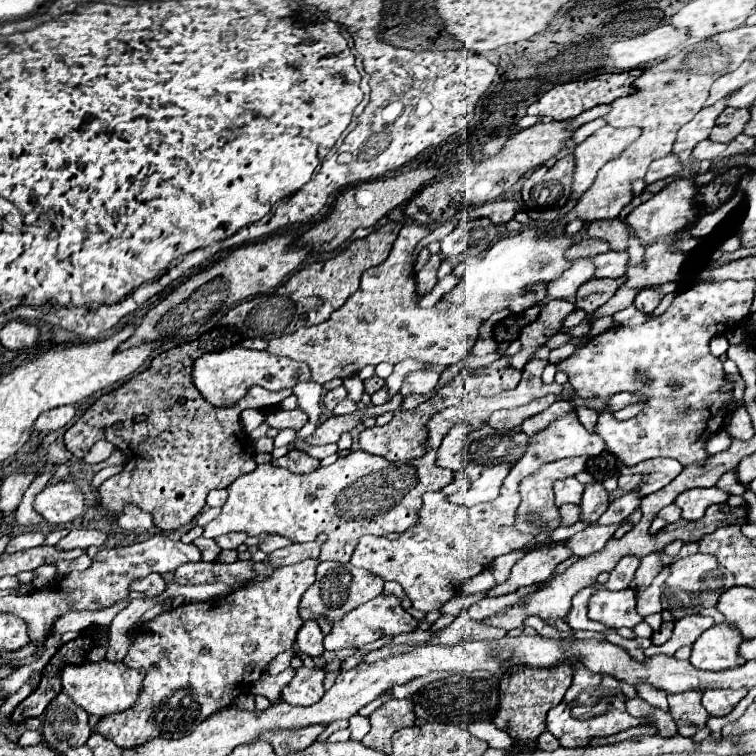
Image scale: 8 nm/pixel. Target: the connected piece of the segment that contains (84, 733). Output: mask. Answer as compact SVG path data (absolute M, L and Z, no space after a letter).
M58 693L44 709L42 737L58 753L64 753L72 745L84 745L90 735L88 713L80 709L66 693Z

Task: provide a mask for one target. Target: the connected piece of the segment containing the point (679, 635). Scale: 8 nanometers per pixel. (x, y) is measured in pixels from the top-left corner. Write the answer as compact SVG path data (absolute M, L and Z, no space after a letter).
M688 615L680 621L676 621L674 633L670 637L670 641L666 641L664 645L650 645L644 653L646 657L664 653L664 655L674 655L680 647L684 645L694 645L694 641L714 625L712 617L704 617L704 615Z

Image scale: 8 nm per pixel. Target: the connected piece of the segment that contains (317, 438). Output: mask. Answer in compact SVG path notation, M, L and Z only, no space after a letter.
M394 395L392 401L384 403L384 405L378 405L378 407L368 407L368 409L358 409L356 413L350 413L350 415L334 415L330 419L326 419L322 425L318 425L318 429L306 437L304 441L308 441L310 445L328 445L328 443L338 443L340 435L346 433L346 431L352 431L356 427L356 423L360 421L362 415L368 415L368 417L376 417L384 411L398 411L402 405L402 395Z

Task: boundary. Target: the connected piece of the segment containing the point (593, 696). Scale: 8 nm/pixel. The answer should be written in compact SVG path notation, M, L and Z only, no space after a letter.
M578 667L564 701L548 711L548 731L560 741L562 747L586 747L594 737L608 737L630 727L648 725L648 721L640 721L624 709L624 699L620 683L614 677L596 675L584 667Z

